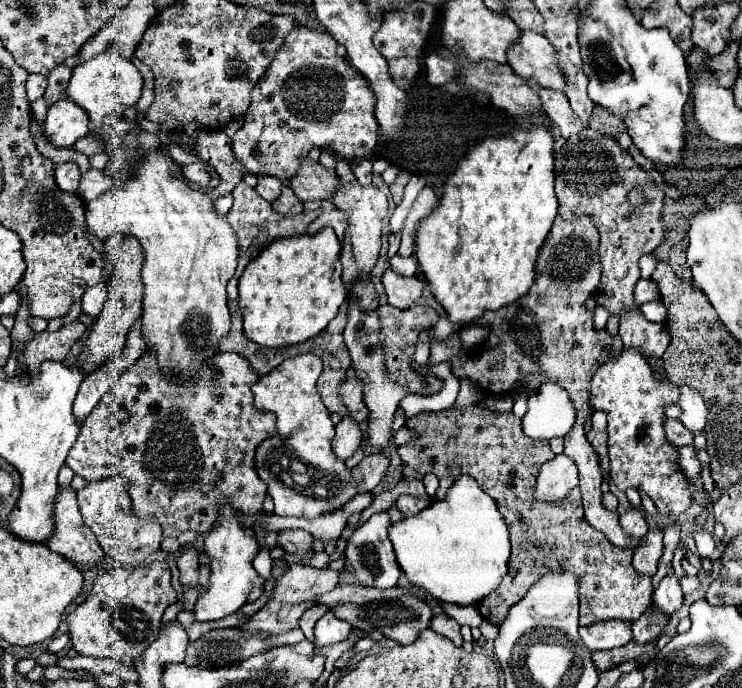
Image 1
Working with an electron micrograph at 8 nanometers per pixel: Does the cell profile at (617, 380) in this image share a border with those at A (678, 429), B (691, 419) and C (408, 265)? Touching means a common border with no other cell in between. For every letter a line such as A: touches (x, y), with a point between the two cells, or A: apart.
A: touches (666, 435)
B: touches (679, 395)
C: apart

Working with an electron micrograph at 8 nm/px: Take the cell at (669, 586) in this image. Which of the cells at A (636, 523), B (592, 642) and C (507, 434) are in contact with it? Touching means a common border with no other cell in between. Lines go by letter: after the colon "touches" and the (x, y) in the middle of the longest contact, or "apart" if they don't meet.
A: apart
B: apart
C: touches (652, 597)

